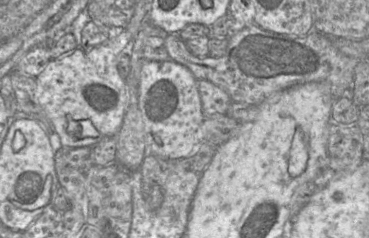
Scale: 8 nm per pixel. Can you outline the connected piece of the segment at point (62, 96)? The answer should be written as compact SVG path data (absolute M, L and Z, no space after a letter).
M110 27L109 38L104 43L91 48L76 48L59 58L51 59L35 78L36 98L62 146L92 147L104 137L117 135L127 108L126 80L119 73L118 57L133 39L127 29Z

